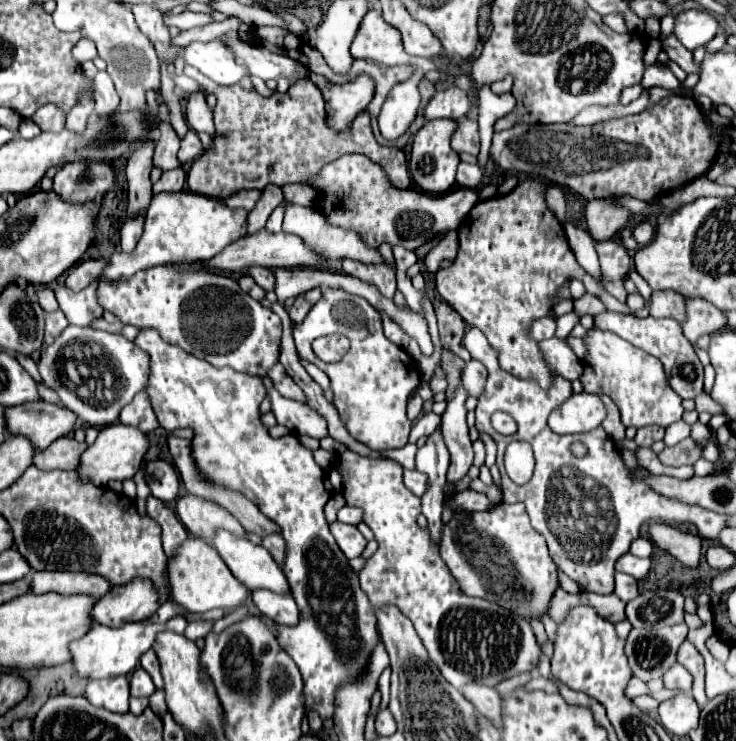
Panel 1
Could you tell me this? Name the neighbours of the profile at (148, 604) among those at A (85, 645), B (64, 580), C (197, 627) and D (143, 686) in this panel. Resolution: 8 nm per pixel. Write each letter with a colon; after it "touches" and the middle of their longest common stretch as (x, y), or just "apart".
A: touches (120, 625)
B: touches (107, 592)
C: apart
D: apart

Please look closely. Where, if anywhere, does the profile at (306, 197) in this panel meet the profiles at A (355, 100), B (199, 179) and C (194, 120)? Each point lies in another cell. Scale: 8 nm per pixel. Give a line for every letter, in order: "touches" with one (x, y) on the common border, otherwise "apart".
A: apart
B: touches (294, 182)
C: apart

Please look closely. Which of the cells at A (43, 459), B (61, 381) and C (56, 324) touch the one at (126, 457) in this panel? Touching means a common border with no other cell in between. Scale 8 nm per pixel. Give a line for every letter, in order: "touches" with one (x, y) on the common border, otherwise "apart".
A: touches (80, 457)
B: touches (108, 424)
C: apart

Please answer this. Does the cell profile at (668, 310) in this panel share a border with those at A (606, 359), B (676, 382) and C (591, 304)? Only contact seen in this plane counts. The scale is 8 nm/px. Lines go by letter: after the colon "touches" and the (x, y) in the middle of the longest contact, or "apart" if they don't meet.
A: apart
B: touches (665, 317)
C: apart

